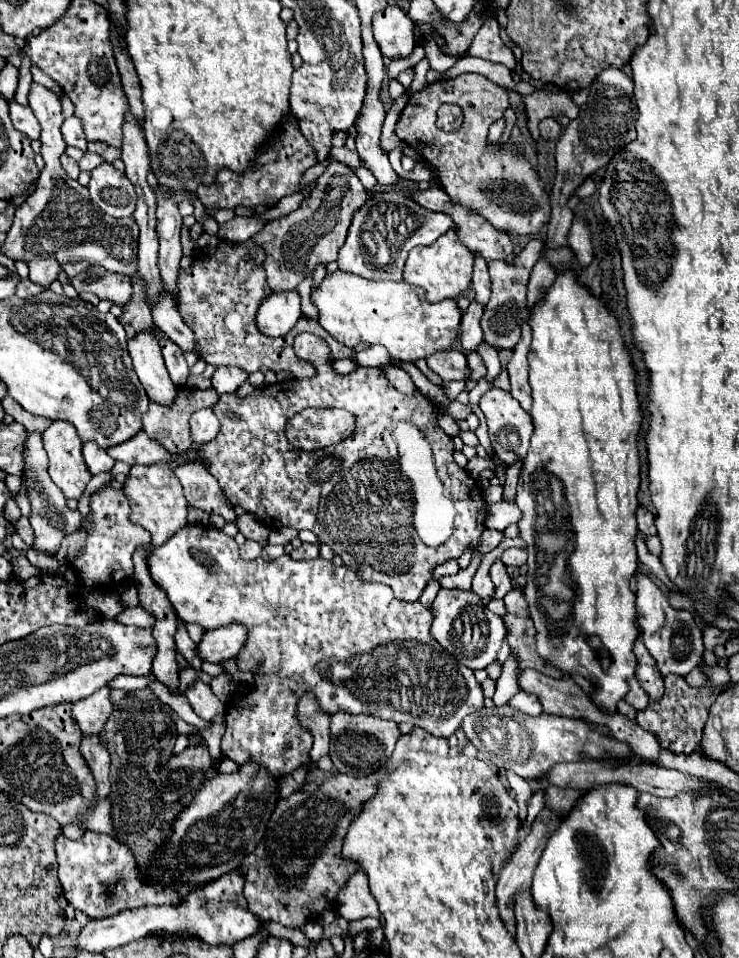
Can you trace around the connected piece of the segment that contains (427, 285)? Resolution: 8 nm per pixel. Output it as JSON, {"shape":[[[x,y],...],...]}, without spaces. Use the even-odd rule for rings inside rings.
{"shape":[[[451,229],[443,233],[433,245],[411,249],[405,263],[403,279],[411,285],[423,287],[427,291],[427,301],[437,303],[443,299],[455,299],[463,295],[471,283],[471,273],[473,273],[473,255],[469,249],[465,249],[465,245],[457,239],[455,231]]]}

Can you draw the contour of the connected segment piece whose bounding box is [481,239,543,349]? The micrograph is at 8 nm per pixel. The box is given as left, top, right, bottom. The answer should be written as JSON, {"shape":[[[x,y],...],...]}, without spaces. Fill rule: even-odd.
{"shape":[[[531,239],[521,253],[513,257],[513,261],[491,261],[489,275],[491,275],[491,299],[485,305],[485,313],[481,317],[483,341],[495,349],[515,349],[517,341],[521,339],[521,323],[527,321],[527,283],[533,265],[539,261],[539,251],[543,241]]]}

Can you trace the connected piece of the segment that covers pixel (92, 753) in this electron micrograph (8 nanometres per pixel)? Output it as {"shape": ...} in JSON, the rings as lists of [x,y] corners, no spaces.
{"shape":[[[83,737],[81,741],[81,755],[87,761],[93,779],[97,783],[95,801],[101,801],[109,793],[109,753],[103,747],[99,737]]]}

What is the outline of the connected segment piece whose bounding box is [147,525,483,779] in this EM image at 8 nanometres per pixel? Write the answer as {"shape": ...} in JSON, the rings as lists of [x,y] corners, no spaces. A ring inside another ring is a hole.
{"shape":[[[187,525],[183,529],[179,529],[179,533],[175,533],[165,545],[161,547],[155,547],[155,549],[149,549],[149,571],[151,571],[151,577],[155,583],[161,585],[161,589],[167,593],[169,601],[173,603],[179,619],[183,623],[197,623],[201,625],[205,631],[211,631],[211,629],[217,629],[217,627],[225,627],[225,625],[243,625],[247,627],[247,641],[243,645],[243,649],[235,655],[235,661],[237,661],[237,667],[239,671],[251,671],[253,673],[253,683],[251,685],[239,685],[235,695],[227,701],[227,713],[225,713],[225,723],[227,723],[227,729],[225,729],[225,735],[223,735],[223,743],[221,743],[221,749],[223,749],[223,755],[233,759],[237,765],[245,765],[245,763],[259,763],[271,777],[287,777],[291,775],[295,769],[299,767],[305,767],[309,763],[309,751],[313,747],[313,735],[307,727],[303,727],[299,723],[299,715],[297,715],[297,703],[299,699],[305,695],[305,693],[313,693],[317,697],[317,703],[321,707],[321,711],[333,715],[337,711],[347,711],[347,713],[369,713],[369,715],[375,715],[375,717],[381,717],[381,719],[391,719],[395,723],[403,723],[403,721],[409,721],[425,731],[429,731],[431,735],[435,737],[451,737],[459,725],[461,725],[461,719],[469,713],[475,713],[479,709],[483,709],[483,691],[481,691],[481,685],[477,683],[475,675],[471,669],[467,669],[465,665],[459,665],[459,661],[455,661],[455,657],[451,653],[447,653],[433,637],[431,637],[431,621],[433,621],[433,615],[427,607],[423,607],[419,601],[413,601],[413,603],[407,603],[407,601],[401,601],[401,599],[395,599],[393,597],[393,591],[391,587],[387,585],[381,585],[381,583],[367,583],[363,579],[357,577],[355,571],[351,571],[349,567],[341,565],[333,565],[331,561],[325,561],[321,557],[317,559],[311,559],[311,561],[295,561],[291,559],[287,553],[281,555],[279,559],[275,561],[265,561],[263,557],[257,557],[253,561],[245,561],[239,557],[237,553],[237,541],[229,535],[225,535],[223,531],[215,529],[215,527],[205,527],[205,525]]]}

